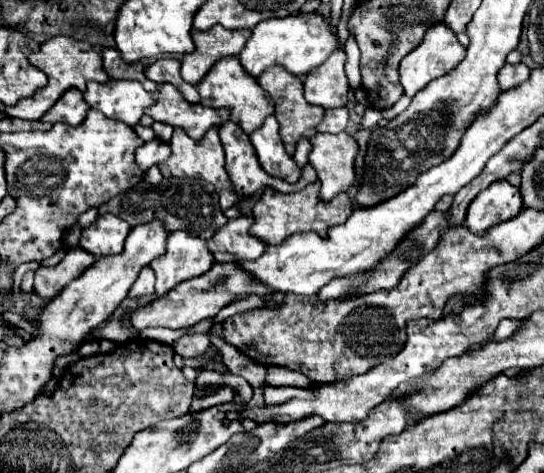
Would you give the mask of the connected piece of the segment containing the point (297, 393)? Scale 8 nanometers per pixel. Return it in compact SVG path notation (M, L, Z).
M265 384L265 402L267 404L283 404L291 398L309 398L311 400L311 392L307 388L271 388Z

